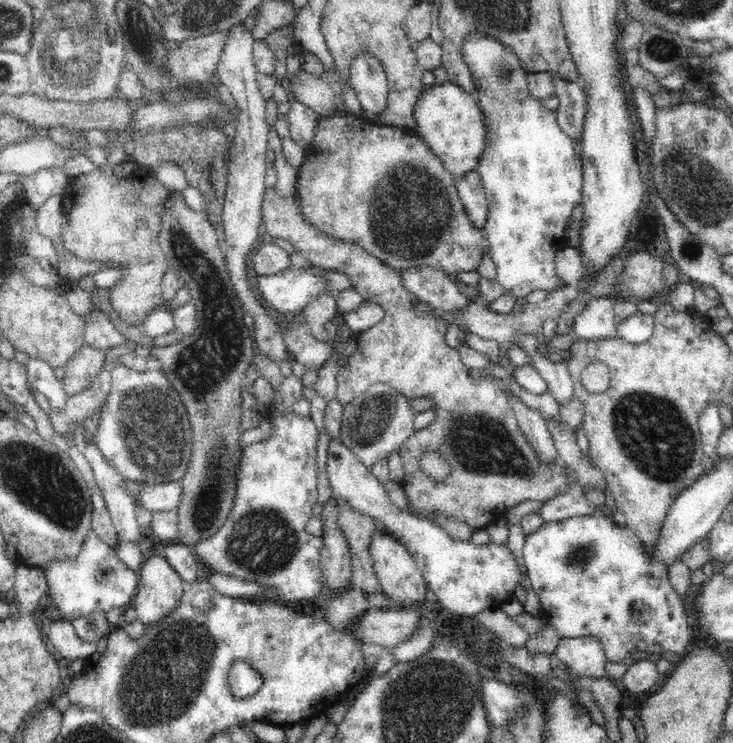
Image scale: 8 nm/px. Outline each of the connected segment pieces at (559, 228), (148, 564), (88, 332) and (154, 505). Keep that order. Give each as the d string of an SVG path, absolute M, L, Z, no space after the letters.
M470 32L466 36L466 43L462 44L462 57L474 78L476 100L482 108L488 129L485 152L482 152L475 170L481 176L489 204L484 232L489 255L496 265L496 280L518 301L535 290L550 293L565 286L565 282L557 276L555 259L557 253L568 246L566 226L572 209L576 204L581 204L581 157L574 150L574 139L566 135L557 123L555 112L530 96L527 87L528 71L519 66L517 56L509 47L483 32Z
M152 554L146 562L143 562L138 573L139 583L132 605L136 606L138 620L144 621L144 623L146 621L155 623L178 604L178 600L187 585L176 572L176 569L170 565L169 560L164 558L162 554Z
M94 309L85 315L84 340L85 344L101 349L110 345L124 345L128 339L114 327L110 317Z
M166 481L165 483L156 483L156 486L142 486L136 498L136 506L140 504L142 508L156 512L177 511L182 502L181 492L182 483L178 481Z

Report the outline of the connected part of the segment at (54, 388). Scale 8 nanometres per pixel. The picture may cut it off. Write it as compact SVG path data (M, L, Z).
M30 358L27 373L31 385L46 396L51 408L62 408L67 395L66 391L62 389L62 383L54 375L54 370L40 358Z

